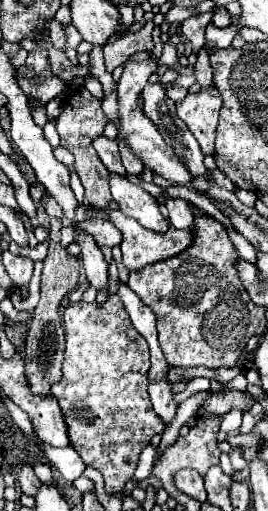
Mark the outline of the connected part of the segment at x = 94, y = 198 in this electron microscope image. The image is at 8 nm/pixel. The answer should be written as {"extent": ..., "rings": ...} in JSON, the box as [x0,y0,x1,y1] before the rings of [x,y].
{"extent":[57,88,113,208],"rings":[[[79,88],[75,94],[71,94],[67,98],[67,102],[63,104],[63,114],[57,118],[57,132],[61,136],[61,146],[67,148],[75,156],[75,172],[85,188],[85,200],[83,200],[85,206],[107,208],[109,202],[113,200],[113,196],[109,192],[109,172],[101,164],[101,160],[97,158],[95,148],[93,148],[93,138],[103,134],[107,122],[109,122],[109,118],[101,110],[101,102],[97,98],[93,98],[85,88]]]}

